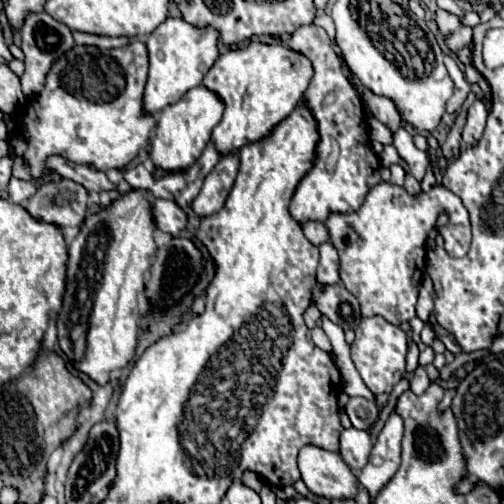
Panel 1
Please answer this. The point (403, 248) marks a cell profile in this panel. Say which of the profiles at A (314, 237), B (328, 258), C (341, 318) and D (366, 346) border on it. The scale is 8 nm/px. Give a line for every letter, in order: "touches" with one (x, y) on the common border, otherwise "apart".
A: touches (327, 231)
B: touches (339, 260)
C: touches (353, 296)
D: touches (383, 318)

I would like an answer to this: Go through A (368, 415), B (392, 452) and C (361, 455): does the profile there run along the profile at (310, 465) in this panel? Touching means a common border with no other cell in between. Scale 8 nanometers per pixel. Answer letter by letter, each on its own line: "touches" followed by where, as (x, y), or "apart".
A: apart
B: touches (357, 478)
C: touches (345, 462)

